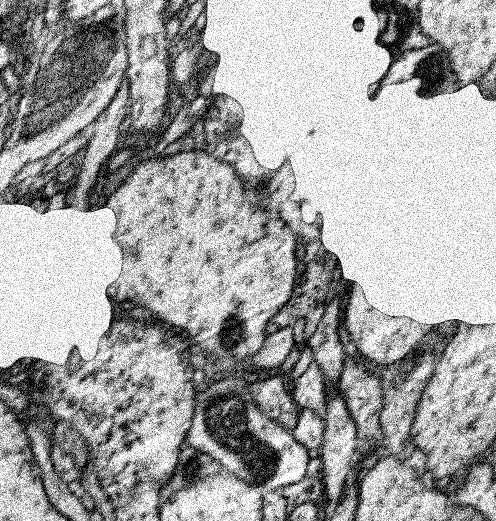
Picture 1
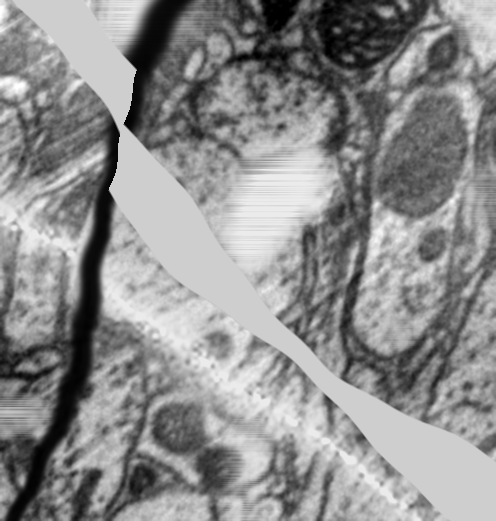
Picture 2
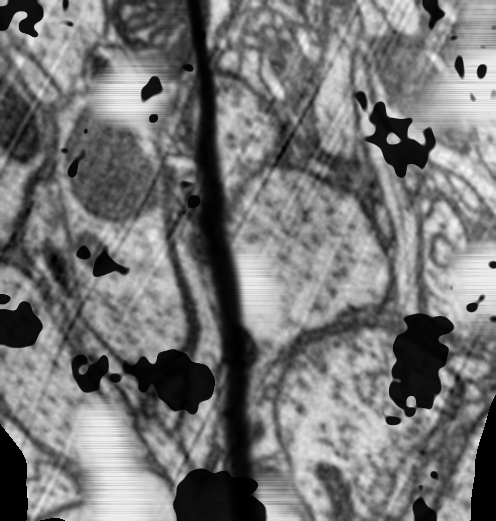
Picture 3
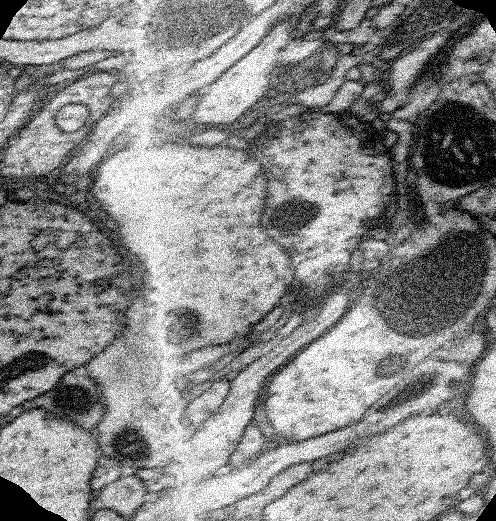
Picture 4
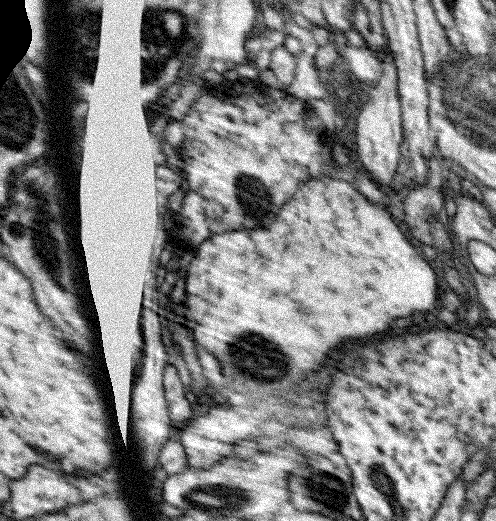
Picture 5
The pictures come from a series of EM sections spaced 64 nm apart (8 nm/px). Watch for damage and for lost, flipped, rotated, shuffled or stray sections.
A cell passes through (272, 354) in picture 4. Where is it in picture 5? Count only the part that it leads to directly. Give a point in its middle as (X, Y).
(148, 426)

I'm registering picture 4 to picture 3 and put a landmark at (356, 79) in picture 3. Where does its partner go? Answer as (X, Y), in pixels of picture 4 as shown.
(252, 45)

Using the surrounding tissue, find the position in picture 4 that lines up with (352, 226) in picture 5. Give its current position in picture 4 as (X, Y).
(185, 180)

